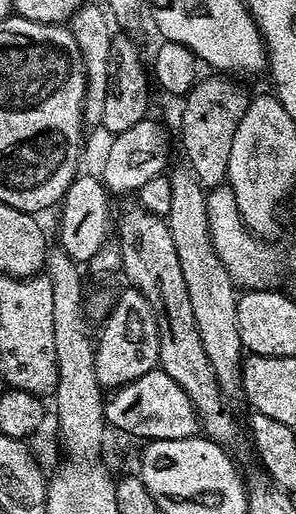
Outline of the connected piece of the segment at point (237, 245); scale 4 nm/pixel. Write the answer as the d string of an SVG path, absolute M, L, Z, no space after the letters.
M221 186L213 189L213 192L208 199L208 210L210 230L217 256L219 256L222 263L225 264L225 268L227 268L227 272L229 272L229 276L231 276L235 285L241 289L251 291L265 291L266 289L269 289L273 285L271 283L278 278L278 258L272 252L272 246L269 243L266 243L259 237L253 235L245 226L244 220L239 216L231 188Z

